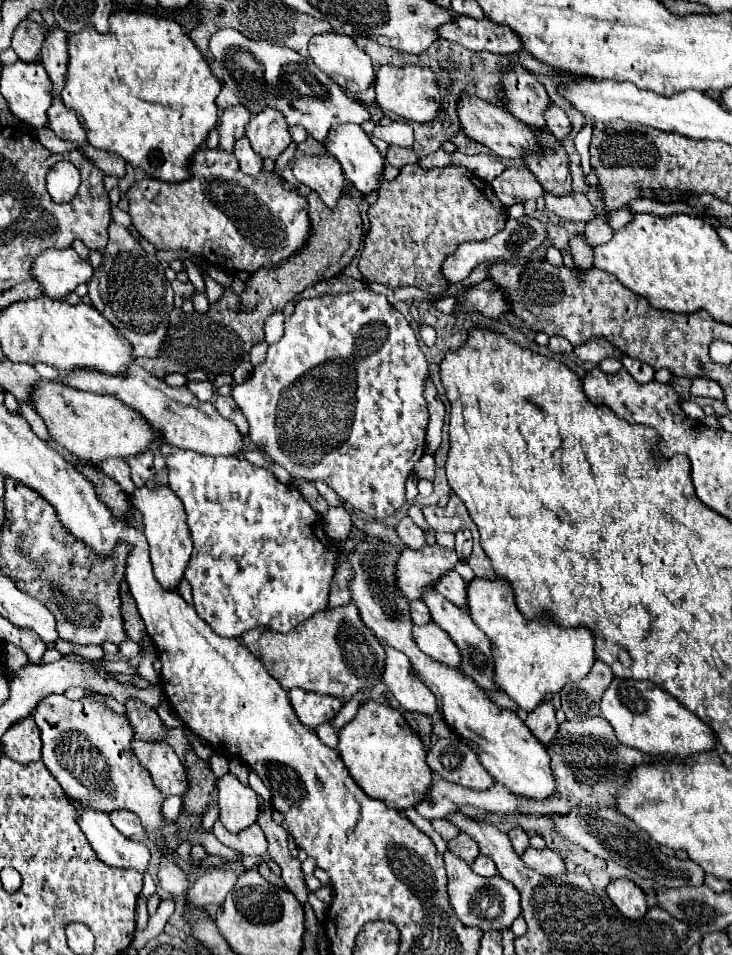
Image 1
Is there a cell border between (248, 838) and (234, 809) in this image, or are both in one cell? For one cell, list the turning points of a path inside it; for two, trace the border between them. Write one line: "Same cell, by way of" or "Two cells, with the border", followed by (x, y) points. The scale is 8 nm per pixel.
Two cells, with the border (218, 818), (233, 833), (238, 833), (257, 822)

